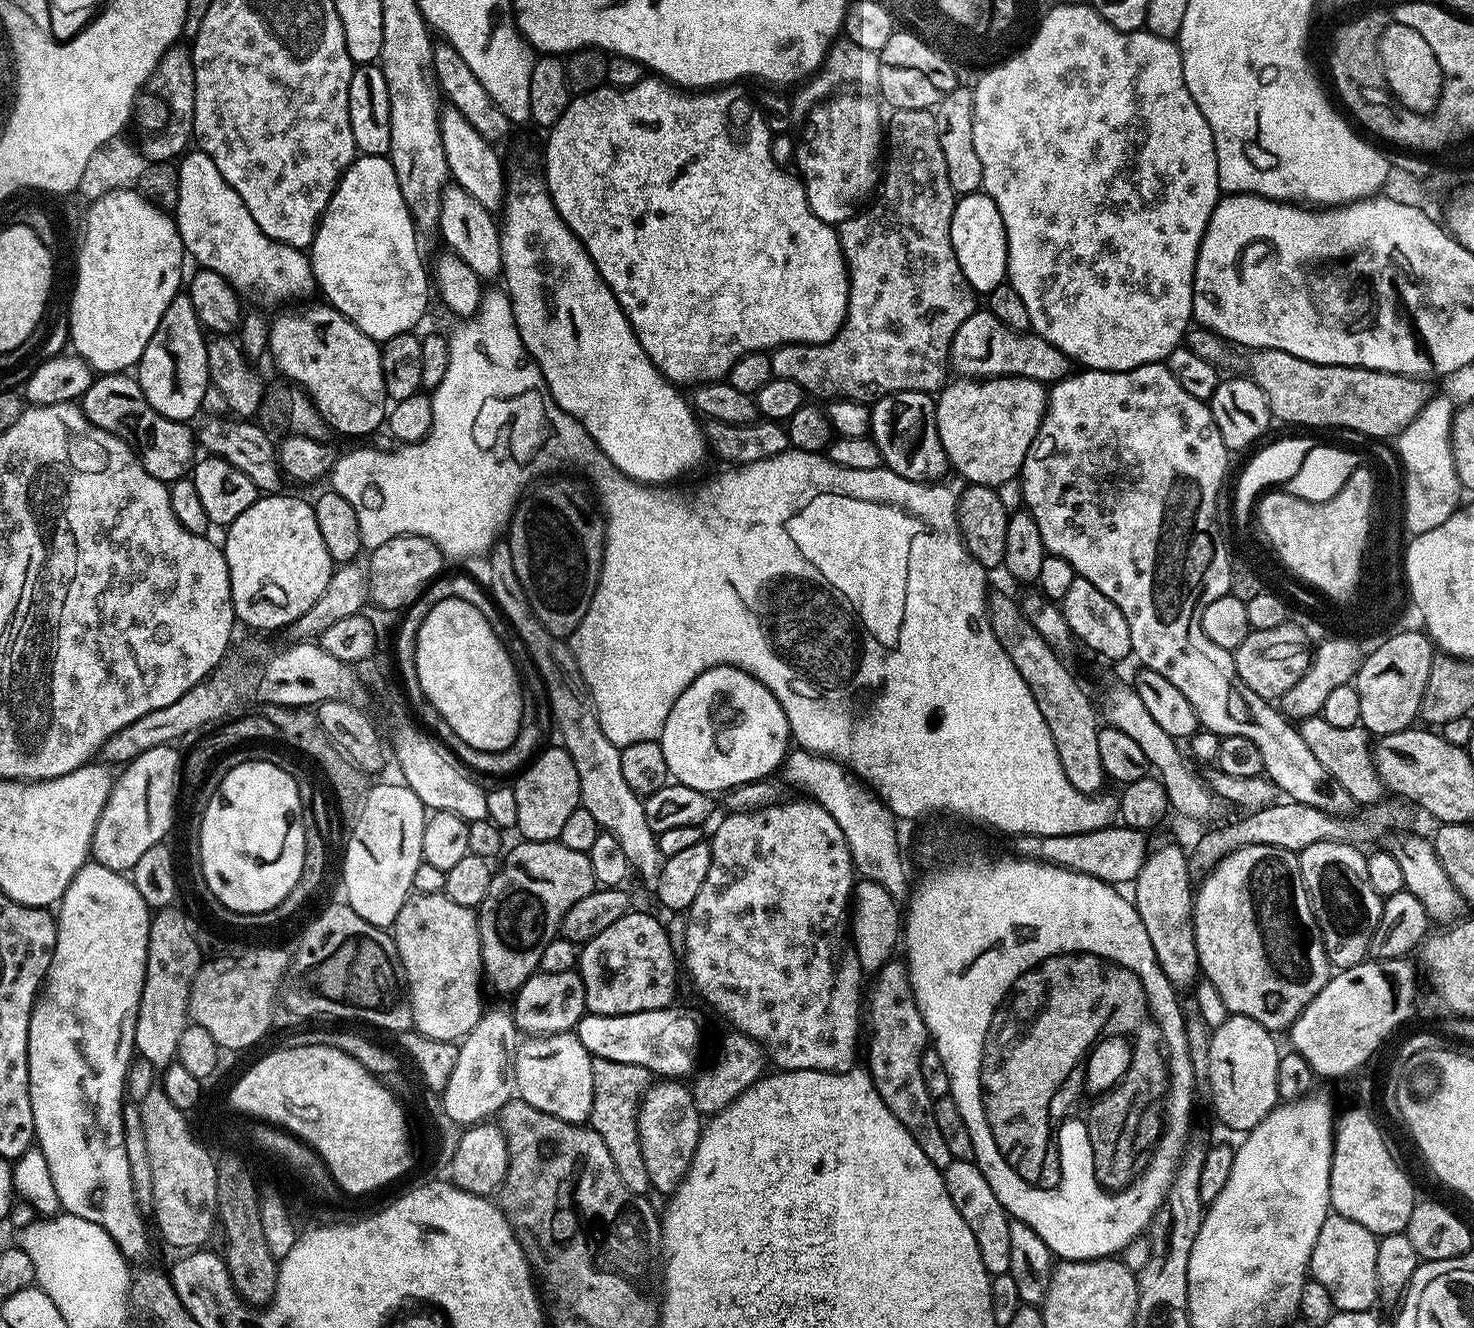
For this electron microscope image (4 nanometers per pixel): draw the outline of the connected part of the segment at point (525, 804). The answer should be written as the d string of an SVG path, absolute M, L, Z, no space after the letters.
M562 746L546 748L514 781L514 798L518 798L516 828L524 840L557 839L562 834L562 826L570 819L570 814L574 814L574 810L581 807L580 779L570 754Z

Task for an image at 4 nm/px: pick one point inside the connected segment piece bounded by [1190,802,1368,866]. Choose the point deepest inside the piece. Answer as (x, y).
(1292, 826)

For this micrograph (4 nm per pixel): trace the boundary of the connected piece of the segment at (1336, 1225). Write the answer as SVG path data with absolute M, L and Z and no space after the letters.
M1329 1214L1326 1222L1322 1222L1322 1230L1318 1230L1318 1238L1312 1247L1312 1262L1310 1265L1311 1279L1317 1280L1330 1294L1341 1312L1366 1312L1373 1306L1376 1295L1382 1292L1382 1285L1378 1274L1378 1237L1366 1230L1358 1222L1350 1222L1350 1218Z

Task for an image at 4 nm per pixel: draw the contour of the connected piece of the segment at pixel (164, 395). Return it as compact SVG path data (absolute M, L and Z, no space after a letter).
M178 294L166 306L166 314L158 322L158 330L150 338L146 350L134 375L140 381L146 402L171 420L191 421L196 411L201 411L204 395L210 386L207 368L207 348L205 329L194 310L194 302L188 294Z

